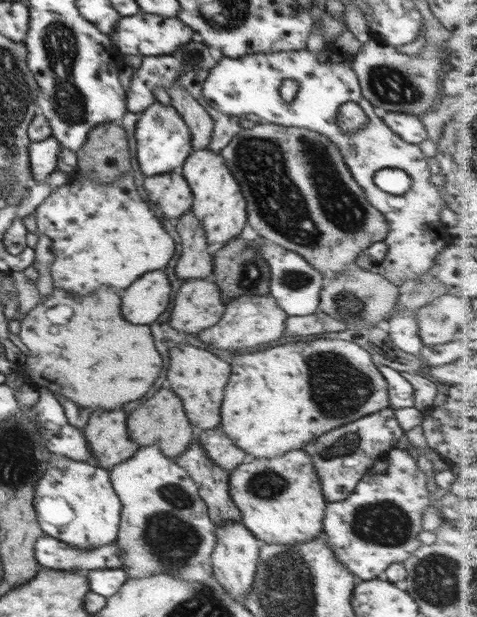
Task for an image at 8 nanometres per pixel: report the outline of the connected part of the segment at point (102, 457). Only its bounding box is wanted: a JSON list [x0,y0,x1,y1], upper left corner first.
[81,410,139,471]

